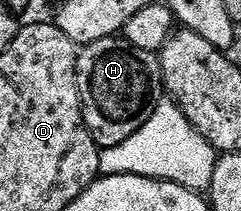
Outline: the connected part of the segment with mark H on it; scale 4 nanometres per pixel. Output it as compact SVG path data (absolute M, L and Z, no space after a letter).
M119 36L86 45L77 62L77 86L81 94L83 117L99 149L112 148L125 138L133 138L164 99L163 71L159 57L141 50Z

